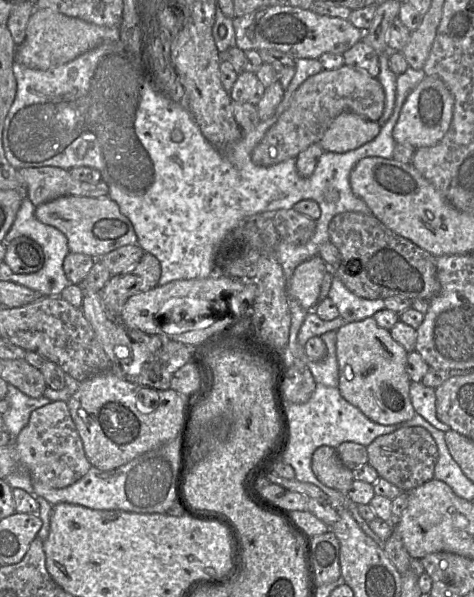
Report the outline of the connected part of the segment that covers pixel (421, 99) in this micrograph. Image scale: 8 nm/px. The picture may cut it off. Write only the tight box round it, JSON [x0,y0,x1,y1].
[393,76,453,149]

